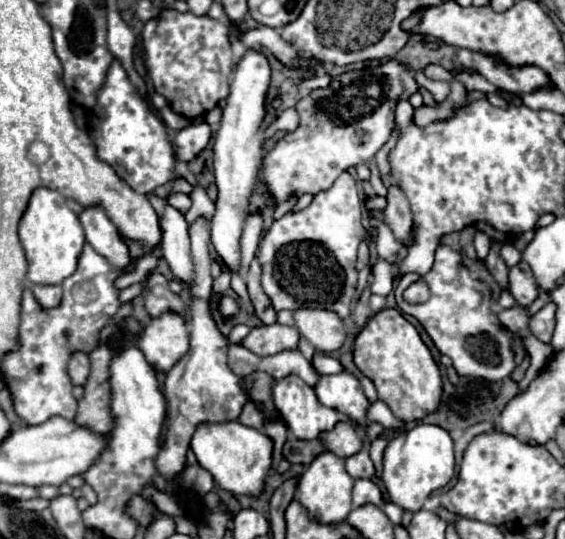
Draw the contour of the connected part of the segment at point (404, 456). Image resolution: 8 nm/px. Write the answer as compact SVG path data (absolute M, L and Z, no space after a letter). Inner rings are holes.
M419 424L411 430L397 434L385 448L383 454L383 484L389 498L403 510L417 512L423 508L423 500L433 492L443 488L455 472L453 440L447 430L431 424Z

